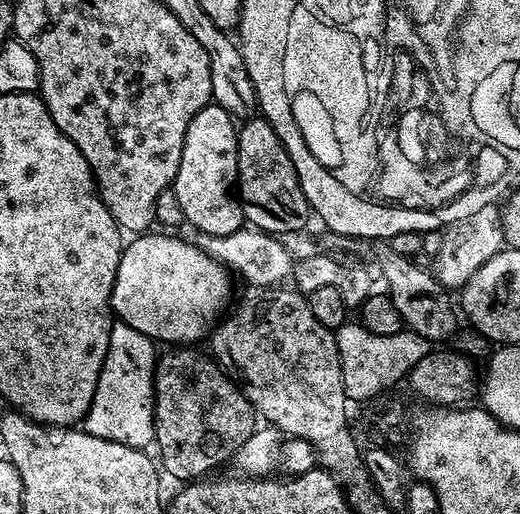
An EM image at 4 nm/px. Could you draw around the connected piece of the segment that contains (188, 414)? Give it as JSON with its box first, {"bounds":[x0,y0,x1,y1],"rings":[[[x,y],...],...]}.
{"bounds":[155,346,258,482],"rings":[[[176,346],[155,364],[155,423],[162,426],[158,432],[159,463],[163,471],[179,482],[192,482],[207,477],[219,464],[231,461],[233,456],[258,427],[258,413],[244,397],[241,385],[229,376],[219,364],[206,358],[192,346]]]}

